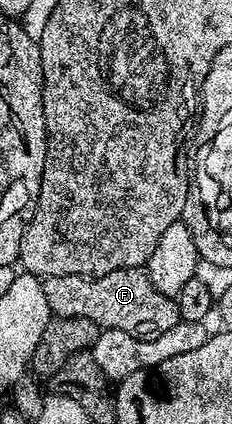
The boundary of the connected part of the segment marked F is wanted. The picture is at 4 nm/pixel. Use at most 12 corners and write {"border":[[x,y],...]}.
{"border":[[143,267],[42,278],[54,316],[156,337],[180,320]]}

